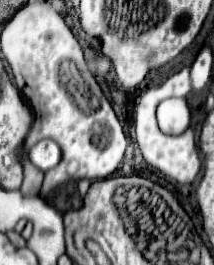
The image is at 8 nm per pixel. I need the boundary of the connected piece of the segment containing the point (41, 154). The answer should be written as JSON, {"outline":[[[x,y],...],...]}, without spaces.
{"outline":[[[46,139],[46,141],[38,141],[38,143],[30,149],[28,157],[30,157],[30,161],[32,161],[38,169],[48,171],[48,169],[52,169],[52,167],[58,165],[58,161],[60,161],[60,149],[58,149],[58,145],[56,145],[54,141]]]}

